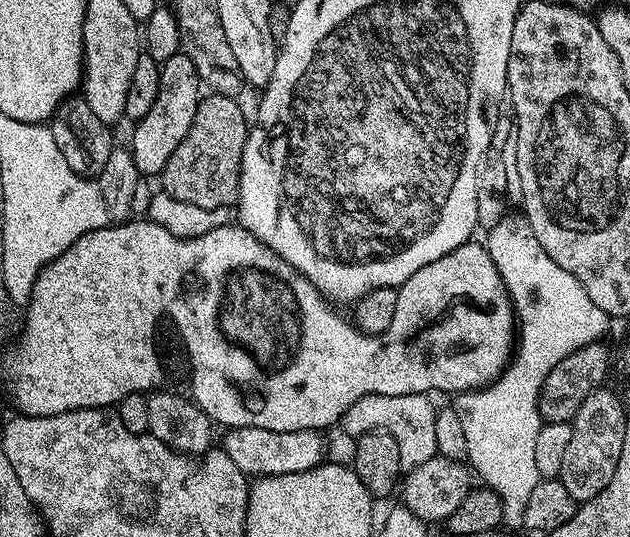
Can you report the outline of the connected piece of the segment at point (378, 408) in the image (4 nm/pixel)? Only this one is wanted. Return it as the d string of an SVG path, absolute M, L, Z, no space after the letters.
M426 394L417 395L367 395L353 403L343 416L341 428L358 437L363 433L387 432L397 439L403 472L408 473L437 455L437 434L434 430L437 409Z

